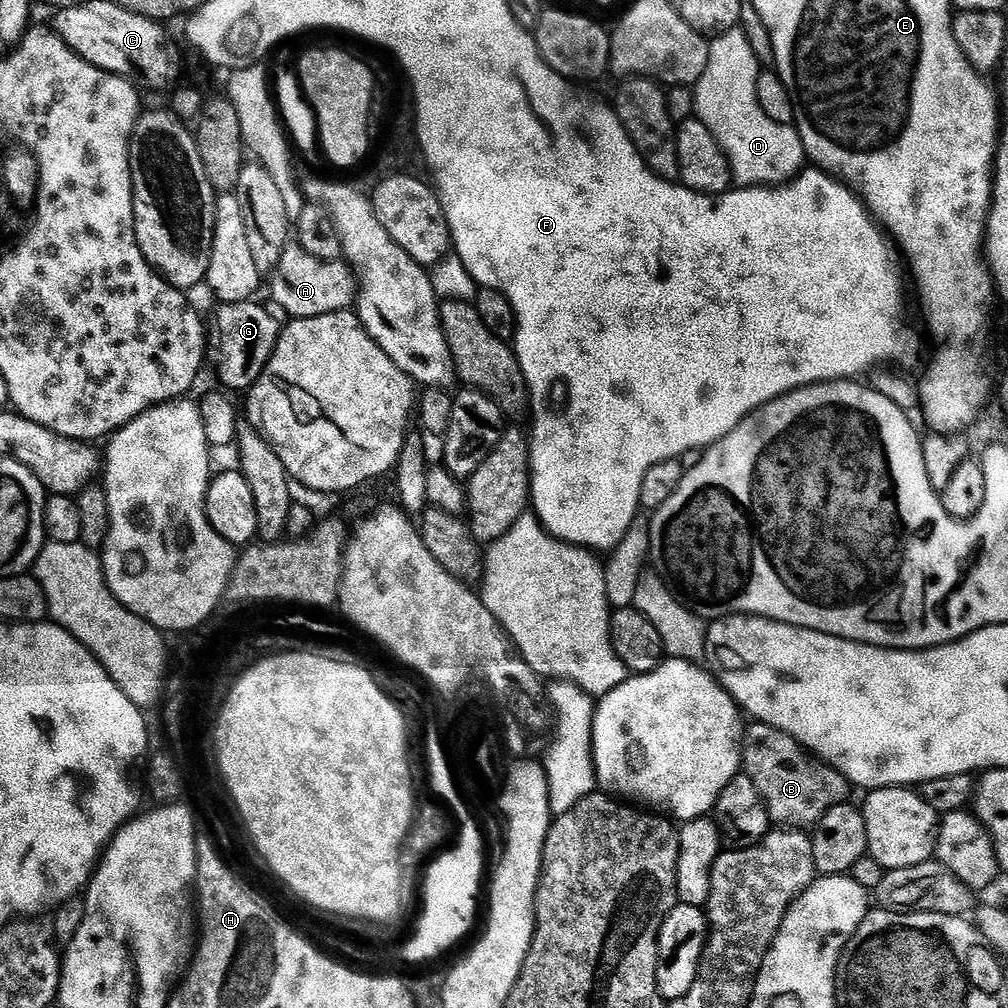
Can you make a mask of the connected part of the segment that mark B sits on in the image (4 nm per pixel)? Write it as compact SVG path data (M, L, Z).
M752 722L742 732L742 772L768 807L773 825L797 830L811 829L834 806L849 799L850 785L841 772L803 748L790 734L768 724Z

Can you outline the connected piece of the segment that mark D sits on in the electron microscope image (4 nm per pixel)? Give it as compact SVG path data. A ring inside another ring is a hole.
M741 27L728 28L711 39L708 48L706 70L700 83L695 85L690 101L694 116L701 120L710 134L717 140L718 146L730 163L733 181L739 187L779 186L795 179L806 162L801 136L791 124L775 120L760 104L758 76L760 68L756 52Z

